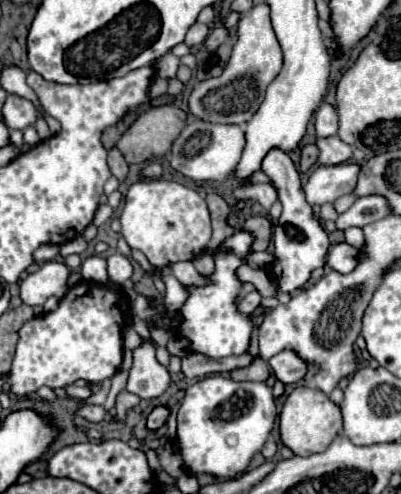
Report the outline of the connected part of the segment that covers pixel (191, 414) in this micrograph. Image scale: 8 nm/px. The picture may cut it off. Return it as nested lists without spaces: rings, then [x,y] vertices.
[[[221,374],[209,376],[187,388],[185,398],[177,410],[177,444],[185,460],[185,468],[193,474],[213,474],[219,478],[235,478],[245,472],[249,460],[259,452],[273,430],[277,416],[271,390],[261,382],[235,382]]]

